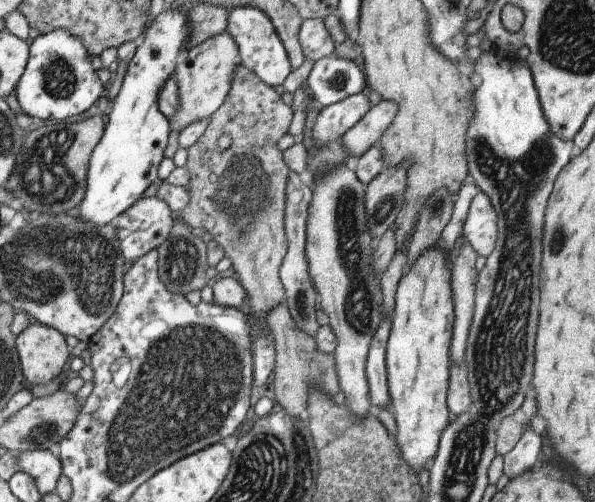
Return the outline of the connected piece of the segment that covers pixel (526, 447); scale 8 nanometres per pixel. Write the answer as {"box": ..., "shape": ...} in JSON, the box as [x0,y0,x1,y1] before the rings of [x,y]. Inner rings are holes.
{"box":[503,428,542,480],"shape":[[[526,428],[522,438],[518,440],[516,448],[503,456],[504,474],[512,480],[516,476],[520,476],[526,470],[532,470],[534,464],[538,462],[542,450],[542,438],[540,434],[534,434],[532,428]]]}

